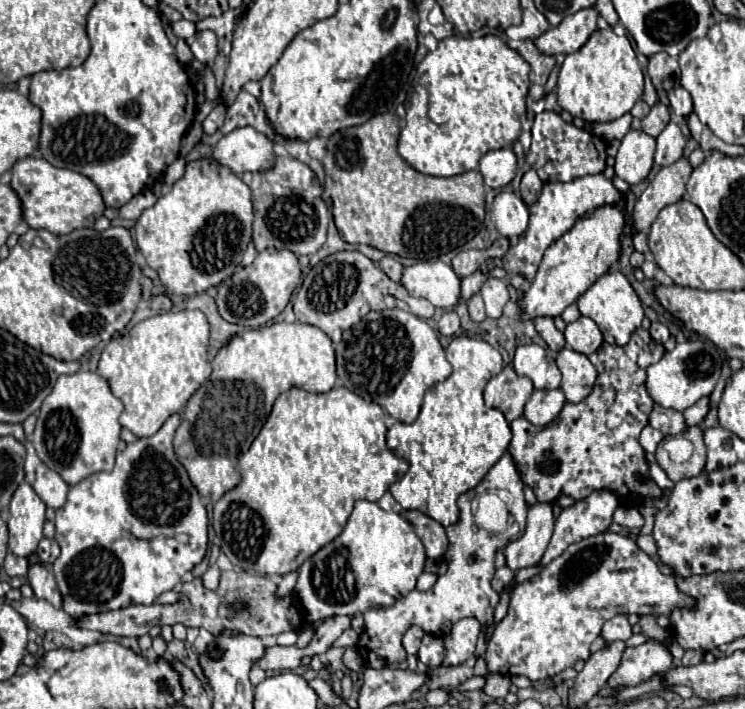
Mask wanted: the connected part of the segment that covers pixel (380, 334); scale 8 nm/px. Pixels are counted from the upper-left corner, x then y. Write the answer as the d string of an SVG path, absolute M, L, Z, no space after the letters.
M396 308L370 312L354 328L344 332L344 340L336 346L336 368L342 386L364 400L376 402L392 418L408 424L416 420L424 392L452 372L438 334L428 322Z

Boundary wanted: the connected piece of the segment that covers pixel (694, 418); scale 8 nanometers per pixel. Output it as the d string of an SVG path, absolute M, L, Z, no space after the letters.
M704 396L704 398L700 398L700 402L696 402L694 406L690 406L688 410L684 410L686 424L688 424L688 426L698 426L698 424L702 424L704 416L708 414L708 410L710 410L710 396Z

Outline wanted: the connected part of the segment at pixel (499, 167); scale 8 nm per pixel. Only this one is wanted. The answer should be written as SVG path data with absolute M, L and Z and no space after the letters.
M512 148L488 152L482 156L478 170L482 172L484 184L488 188L494 188L494 190L502 188L502 186L510 184L516 174L516 156L514 156Z

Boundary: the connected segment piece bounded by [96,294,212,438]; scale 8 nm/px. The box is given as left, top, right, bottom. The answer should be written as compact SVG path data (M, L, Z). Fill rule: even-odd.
M167 295L173 303L171 310L164 312L164 314L156 314L152 318L146 318L140 324L132 326L128 330L128 334L112 338L104 348L104 352L100 356L100 362L98 362L98 370L96 370L102 378L110 380L112 394L116 394L116 398L120 398L122 404L124 404L120 424L124 428L128 428L132 434L136 434L138 438L156 434L160 430L160 426L172 414L180 412L186 406L190 396L212 374L212 366L208 362L208 336L210 336L210 330L208 330L208 320L204 318L204 312L196 310L196 308L192 308L192 310L180 308L186 298L194 298L194 296Z

